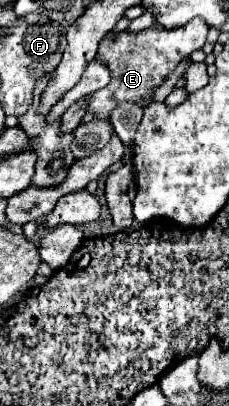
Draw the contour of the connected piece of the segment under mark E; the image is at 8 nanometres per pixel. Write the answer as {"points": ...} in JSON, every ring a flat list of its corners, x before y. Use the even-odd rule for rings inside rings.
{"points":[[191,20,185,28,173,28,169,32,161,28,147,28,139,34,121,32,117,36,107,36,101,42,97,52,97,60,101,60,111,70,111,82,103,90,89,96,89,110,97,118,109,118,111,110,119,102,135,102,145,106,153,102,153,92,165,82,165,78,173,72,173,68,187,58,191,52,201,50,207,42,207,24,203,20]]}

